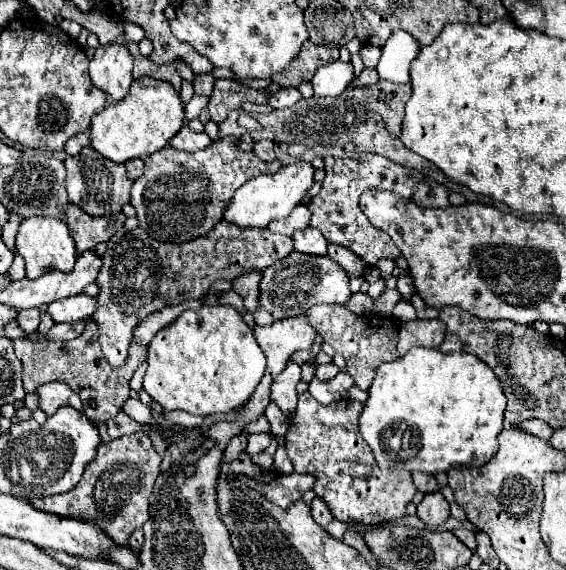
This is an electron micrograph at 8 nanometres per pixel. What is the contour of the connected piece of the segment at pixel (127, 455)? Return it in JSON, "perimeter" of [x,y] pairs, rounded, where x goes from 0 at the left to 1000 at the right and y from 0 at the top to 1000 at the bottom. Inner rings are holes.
{"perimeter":[[[226,761],[187,779],[180,775],[170,804],[152,818],[145,842],[124,863],[85,874],[57,874],[53,884],[88,902],[170,916],[177,926],[191,930],[201,951],[223,954],[230,937],[240,926],[251,926],[261,912],[261,870],[276,835],[283,832],[283,811],[286,800],[272,789],[261,761]]]}

